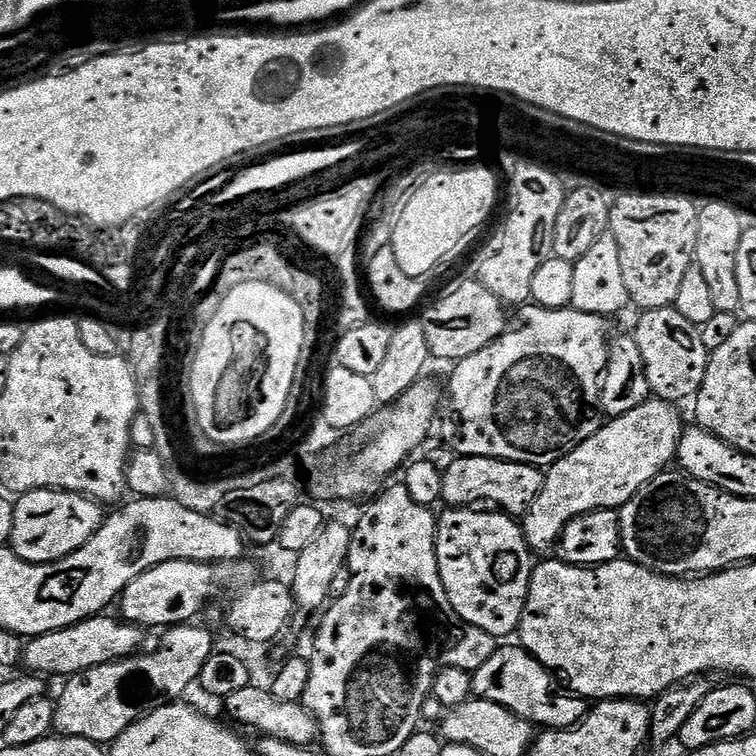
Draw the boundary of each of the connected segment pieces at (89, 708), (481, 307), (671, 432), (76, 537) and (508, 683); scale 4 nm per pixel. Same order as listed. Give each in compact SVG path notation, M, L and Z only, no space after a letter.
M195 623L177 624L165 631L164 645L156 648L153 652L141 651L135 656L129 656L126 660L117 660L114 664L103 664L94 666L85 672L79 672L77 676L71 677L68 684L60 692L60 697L55 697L56 722L55 731L62 736L73 736L74 738L86 738L90 742L101 746L111 745L112 741L118 739L127 728L139 720L141 716L149 713L161 704L176 702L188 687L195 685L202 674L202 666L212 656L214 651L213 633L206 627L197 626Z
M468 278L457 286L453 292L436 300L428 309L423 309L424 316L419 317L422 330L426 333L426 342L430 342L432 360L464 360L470 354L478 354L486 346L494 343L499 336L509 331L508 316L505 304L486 286L482 286L475 278Z
M650 398L642 402L642 406L634 406L634 410L626 414L605 419L600 429L590 434L590 438L586 438L582 446L570 450L570 454L550 465L544 472L542 490L538 490L538 498L534 498L534 502L522 517L524 537L533 553L540 554L547 548L555 549L562 530L566 530L568 523L582 514L599 512L601 508L623 508L626 502L630 502L630 498L634 498L634 494L638 494L638 490L642 490L642 486L646 486L646 482L659 476L675 461L680 433L686 427L685 421L680 421L680 412L676 408L679 407L675 403Z
M54 490L26 492L15 501L15 506L14 534L10 547L16 555L31 564L52 564L56 560L74 554L74 550L78 550L86 542L90 542L92 535L100 529L106 519L105 509L101 505L76 492L55 492Z
M497 647L490 662L485 662L477 672L472 673L472 696L498 702L498 706L506 706L506 710L518 714L518 718L529 724L541 724L539 727L544 730L575 728L587 716L589 701L564 690L556 692L557 685L552 673L524 651L523 647L515 647Z

